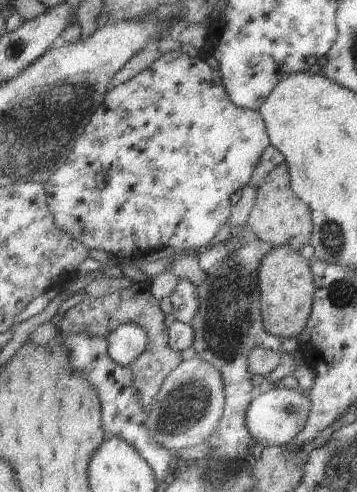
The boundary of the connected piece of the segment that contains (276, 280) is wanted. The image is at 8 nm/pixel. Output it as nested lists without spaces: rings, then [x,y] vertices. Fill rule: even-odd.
[[[292,246],[270,248],[259,266],[259,284],[262,292],[263,324],[275,336],[299,338],[307,328],[314,307],[316,286],[310,261]]]

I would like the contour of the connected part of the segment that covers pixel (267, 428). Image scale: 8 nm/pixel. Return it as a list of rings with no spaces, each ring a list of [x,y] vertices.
[[[272,388],[256,395],[251,402],[247,414],[247,428],[250,428],[253,443],[260,443],[264,448],[269,446],[285,446],[305,430],[307,420],[311,414],[312,402],[308,393],[291,388]]]

